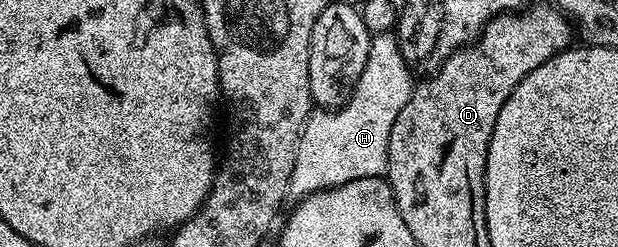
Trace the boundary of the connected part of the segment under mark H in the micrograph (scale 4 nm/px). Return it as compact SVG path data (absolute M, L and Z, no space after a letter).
M392 31L376 33L369 45L367 66L349 99L339 108L310 112L299 138L288 199L296 202L359 178L384 177L389 171L391 126L395 126L399 110L407 106L414 87L414 73L399 50L396 35Z

